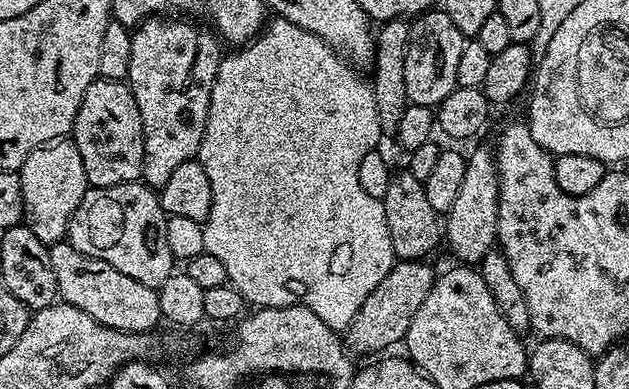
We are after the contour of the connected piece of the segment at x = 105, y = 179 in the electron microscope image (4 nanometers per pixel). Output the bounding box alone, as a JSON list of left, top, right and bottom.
[71,76,145,187]

